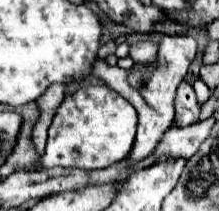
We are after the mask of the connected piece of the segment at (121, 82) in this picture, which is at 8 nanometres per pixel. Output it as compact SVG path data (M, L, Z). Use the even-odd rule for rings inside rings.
M165 35L161 41L161 47L159 47L159 53L157 53L157 67L133 67L129 73L117 65L109 65L107 61L103 61L99 57L91 65L93 77L105 81L111 89L115 89L119 95L123 95L137 111L137 117L139 117L137 135L135 135L133 149L131 149L129 157L125 159L129 165L139 163L139 161L147 159L149 155L153 155L155 147L161 143L161 137L171 127L173 115L175 115L175 111L173 111L175 91L179 87L179 81L183 81L183 77L187 75L187 69L191 67L195 53L197 53L195 37L191 37L191 35ZM135 89L141 93L139 97L137 97Z

